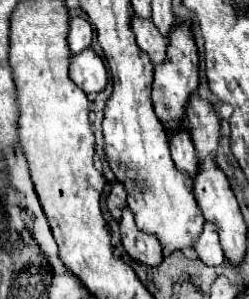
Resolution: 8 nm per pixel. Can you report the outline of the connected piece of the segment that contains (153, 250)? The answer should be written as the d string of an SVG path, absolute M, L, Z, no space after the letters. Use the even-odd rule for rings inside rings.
M126 207L122 211L122 219L120 219L120 235L122 235L122 245L126 249L126 253L148 267L156 267L162 261L162 247L158 243L156 237L150 237L146 233L142 233L136 223L134 217L130 213L130 209Z

